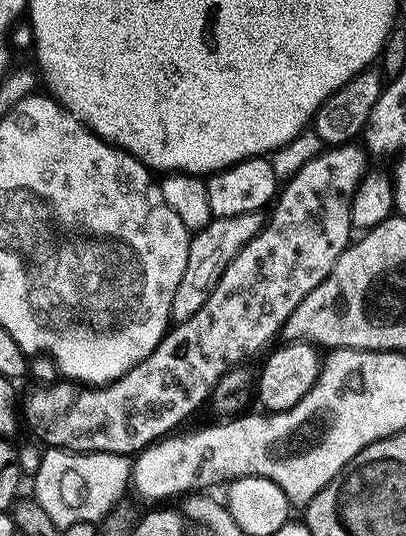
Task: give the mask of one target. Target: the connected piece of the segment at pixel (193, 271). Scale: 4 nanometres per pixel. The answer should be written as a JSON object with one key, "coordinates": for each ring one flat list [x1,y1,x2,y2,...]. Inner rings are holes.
{"coordinates":[[254,212,228,220,212,219,209,227,192,235,185,278,182,279,172,304,171,318,176,325,181,326,185,322,189,322,189,318,193,318,193,314,197,314,197,310,201,310,201,306,205,306,205,302,209,302,213,290,217,290,217,286,225,272,229,270,230,264,241,254,243,248,249,246,263,232,264,227,264,213]]}

